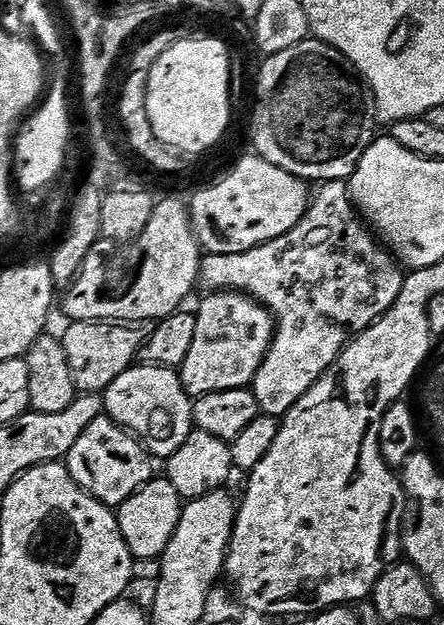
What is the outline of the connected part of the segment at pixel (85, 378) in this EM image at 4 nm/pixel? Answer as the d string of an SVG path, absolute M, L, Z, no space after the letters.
M100 320L70 321L66 334L60 340L68 351L68 363L72 367L72 379L79 394L101 394L119 375L135 364L137 355L148 336L147 330L130 323L107 323Z

